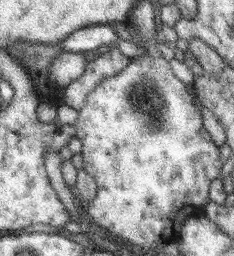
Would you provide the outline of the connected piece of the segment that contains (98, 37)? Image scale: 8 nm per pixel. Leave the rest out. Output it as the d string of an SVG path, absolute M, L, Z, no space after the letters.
M110 24L91 25L76 30L66 39L62 40L64 52L82 53L83 51L96 50L101 45L116 43L121 37Z

